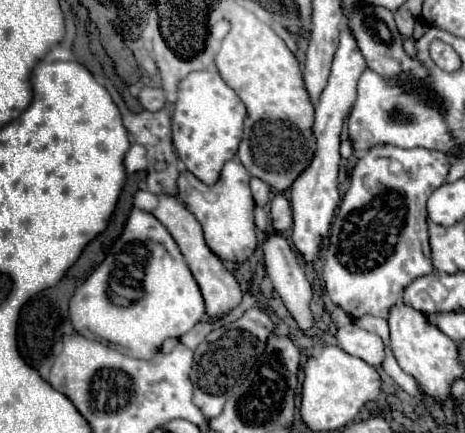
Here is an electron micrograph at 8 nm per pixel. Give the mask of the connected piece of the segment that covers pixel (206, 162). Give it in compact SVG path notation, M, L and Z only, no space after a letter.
M195 71L179 83L173 123L173 145L177 157L205 185L213 185L219 179L223 165L235 157L239 141L243 137L245 105L239 95L211 71Z

